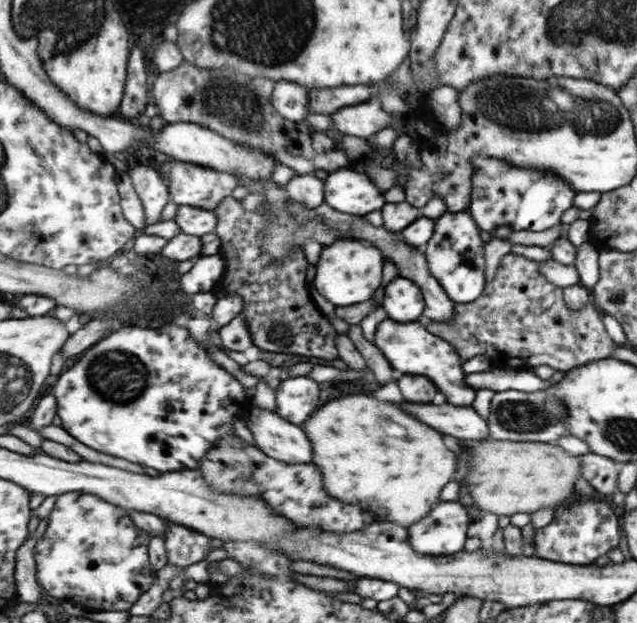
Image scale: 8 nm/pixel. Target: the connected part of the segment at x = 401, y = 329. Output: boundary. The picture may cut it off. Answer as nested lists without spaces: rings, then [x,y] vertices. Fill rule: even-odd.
[[[385,319],[375,330],[376,346],[388,358],[392,368],[404,374],[420,374],[434,380],[438,391],[446,396],[446,401],[454,406],[471,406],[476,398],[474,387],[467,386],[466,374],[462,371],[464,360],[452,343],[432,334],[425,323],[396,322],[395,319]]]

